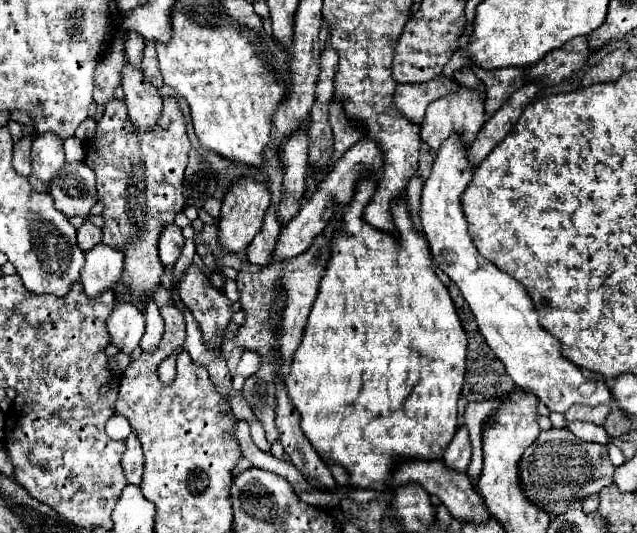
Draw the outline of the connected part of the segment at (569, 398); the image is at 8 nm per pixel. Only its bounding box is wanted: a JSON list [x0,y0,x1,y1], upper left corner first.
[418,136,614,414]

